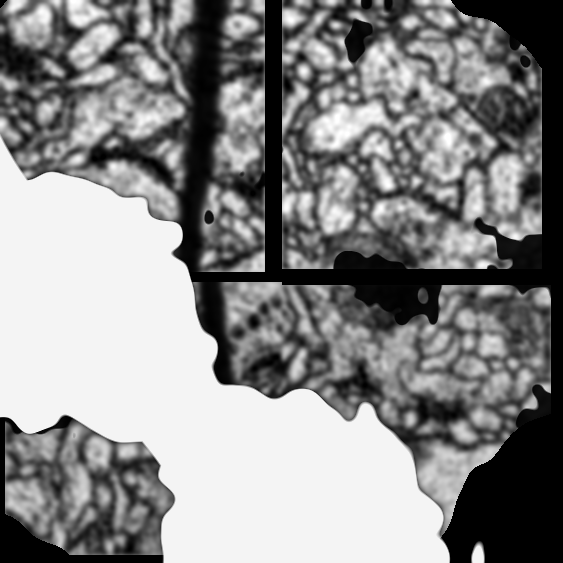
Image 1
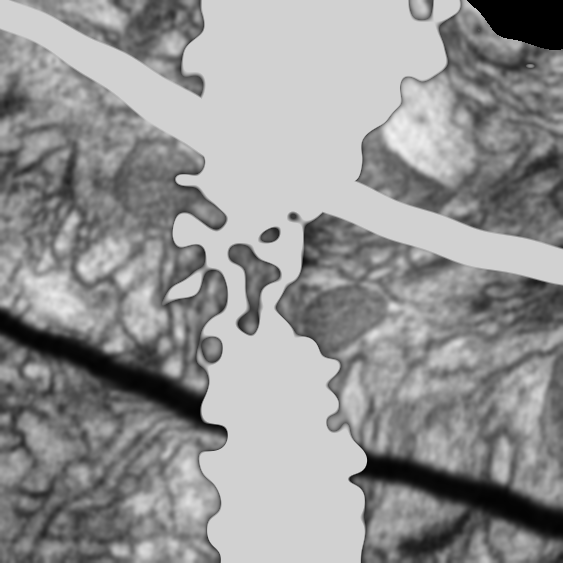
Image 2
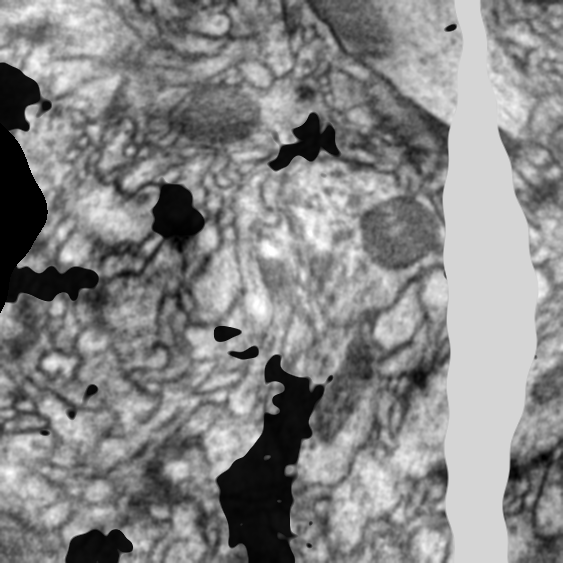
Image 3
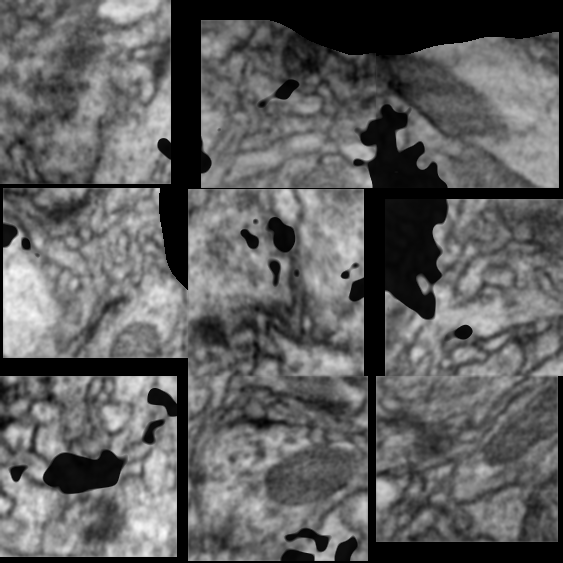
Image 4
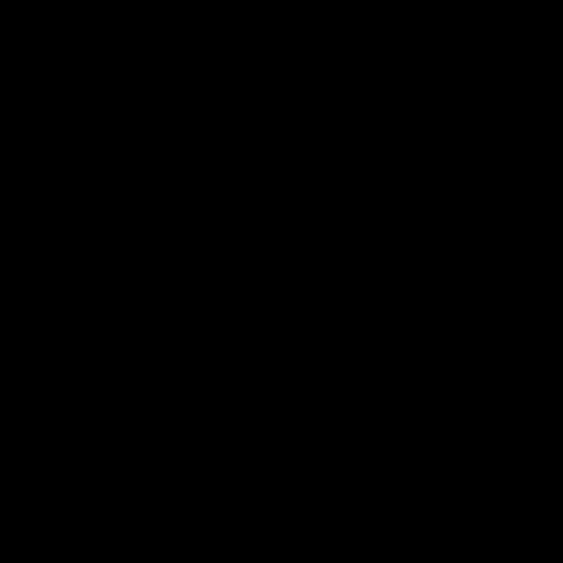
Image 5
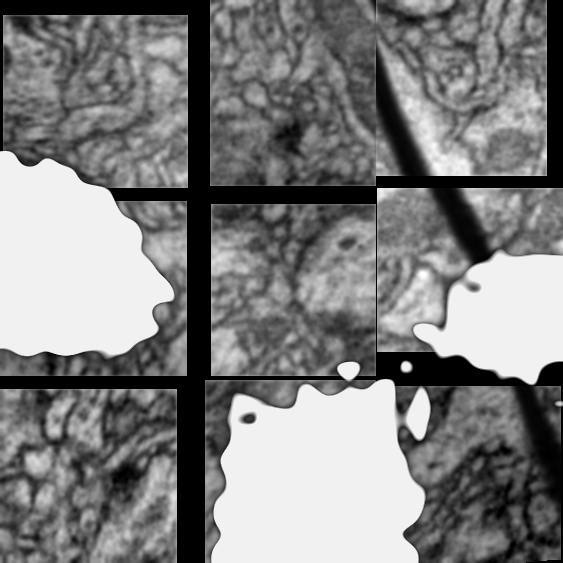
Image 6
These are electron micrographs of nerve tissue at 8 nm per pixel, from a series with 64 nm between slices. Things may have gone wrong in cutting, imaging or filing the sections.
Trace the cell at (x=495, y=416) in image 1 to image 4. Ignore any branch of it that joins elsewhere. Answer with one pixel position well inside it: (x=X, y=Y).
(x=369, y=83)

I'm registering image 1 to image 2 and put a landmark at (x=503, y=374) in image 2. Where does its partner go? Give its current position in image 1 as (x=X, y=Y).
(x=55, y=484)

